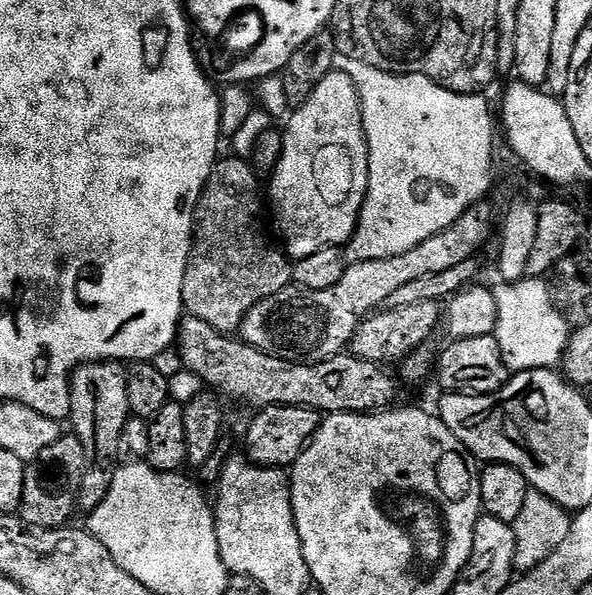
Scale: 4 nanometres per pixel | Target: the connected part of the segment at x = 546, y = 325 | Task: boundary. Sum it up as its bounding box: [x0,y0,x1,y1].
[493,277,571,373]

